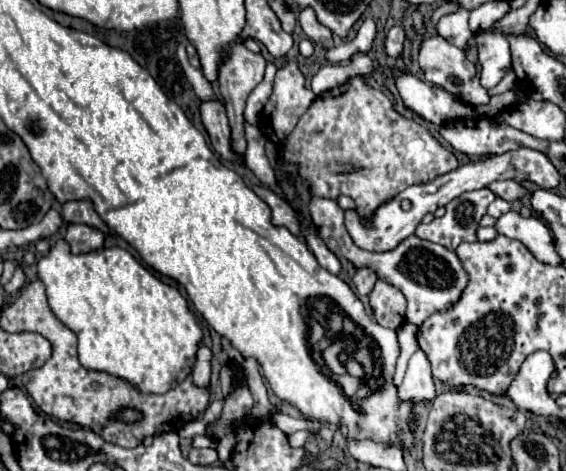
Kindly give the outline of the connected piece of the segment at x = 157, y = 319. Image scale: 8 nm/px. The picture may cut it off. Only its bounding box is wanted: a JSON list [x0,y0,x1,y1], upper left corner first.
[38,240,202,394]

